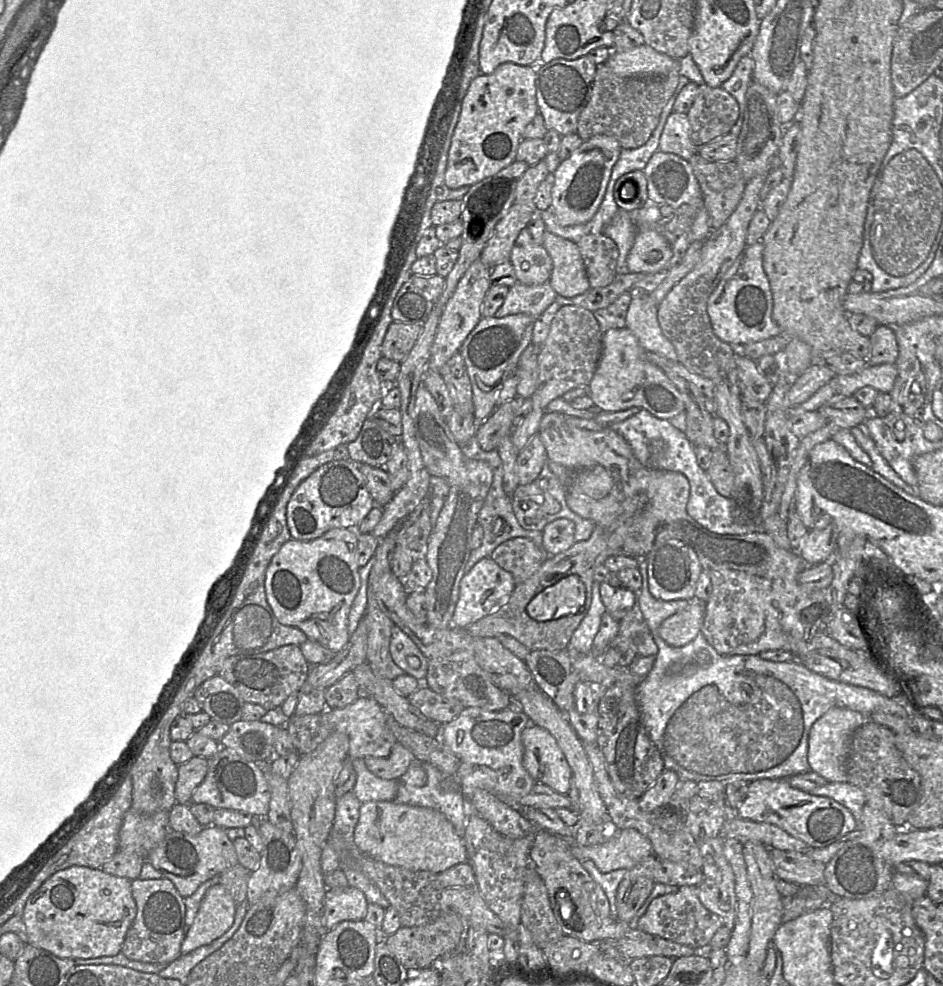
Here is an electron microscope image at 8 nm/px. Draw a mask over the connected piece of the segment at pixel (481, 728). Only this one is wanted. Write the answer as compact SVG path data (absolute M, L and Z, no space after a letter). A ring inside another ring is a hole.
M513 704L500 711L468 706L451 722L441 725L440 740L461 761L455 777L466 798L470 798L475 790L482 789L515 806L530 793L536 782L523 766L521 741L521 734L529 724L528 716L519 705Z

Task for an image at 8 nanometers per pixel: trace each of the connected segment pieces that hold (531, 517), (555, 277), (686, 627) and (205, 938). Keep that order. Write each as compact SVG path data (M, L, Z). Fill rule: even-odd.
M537 477L528 484L519 485L510 498L513 513L520 526L524 529L542 531L548 523L559 518L566 518L573 521L575 525L574 542L579 542L587 540L595 527L595 523L592 520L581 517L569 508L566 487L557 477L551 478L551 481L547 479L538 480ZM532 495L542 495L544 497L543 503L538 504L530 501Z
M546 230L542 245L553 261L548 281L559 296L572 298L590 289L585 265L576 243Z
M697 597L690 605L665 619L658 628L659 636L669 645L683 647L692 642L701 632L705 616L706 602Z
M220 883L212 886L201 901L193 924L181 945L181 954L209 944L232 926L237 904Z

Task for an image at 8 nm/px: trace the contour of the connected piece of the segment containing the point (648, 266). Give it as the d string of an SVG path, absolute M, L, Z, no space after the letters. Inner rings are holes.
M638 227L627 256L627 268L629 272L660 272L665 269L672 255L669 242L660 232L654 228Z

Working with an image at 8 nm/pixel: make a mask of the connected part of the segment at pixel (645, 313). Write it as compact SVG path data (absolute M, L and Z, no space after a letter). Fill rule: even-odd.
M638 291L632 297L626 314L625 327L632 331L646 352L678 361L674 346L664 336L659 325L657 305L648 293Z

